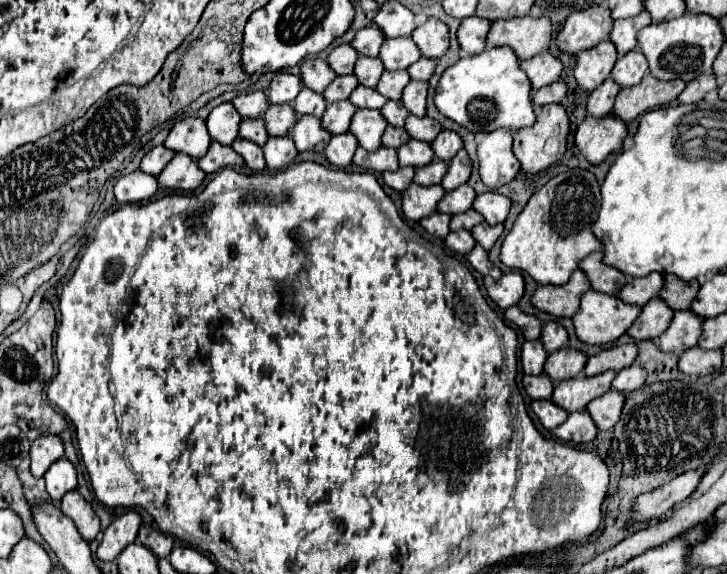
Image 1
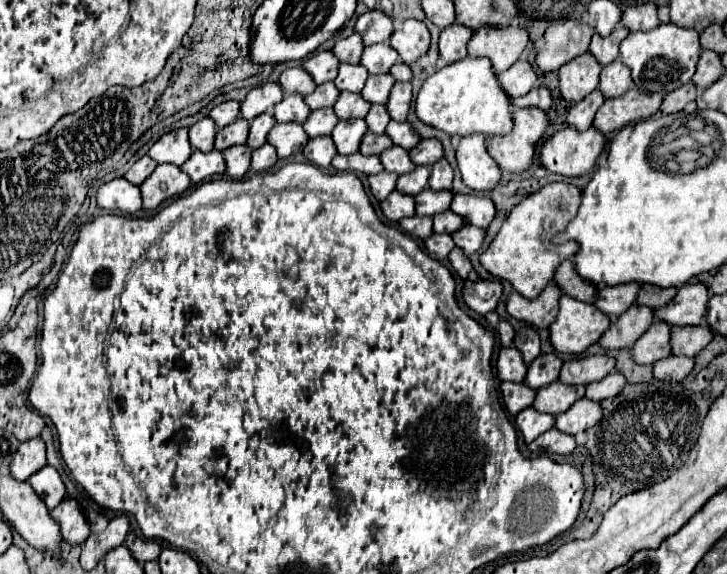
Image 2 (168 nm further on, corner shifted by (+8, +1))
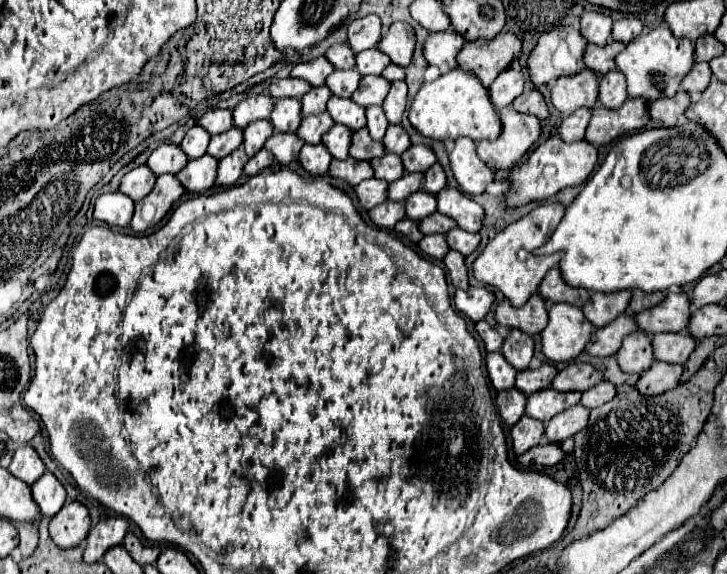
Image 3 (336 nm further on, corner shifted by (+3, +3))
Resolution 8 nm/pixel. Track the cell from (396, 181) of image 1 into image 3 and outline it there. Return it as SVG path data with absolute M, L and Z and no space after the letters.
M371 177L371 179L361 181L355 189L357 189L357 197L359 197L361 205L365 209L373 209L375 205L387 201L387 187L389 187L387 181Z

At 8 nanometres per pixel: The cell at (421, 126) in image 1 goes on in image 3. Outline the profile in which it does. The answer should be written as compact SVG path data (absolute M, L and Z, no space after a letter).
M389 125L387 133L383 137L383 145L387 147L387 151L393 151L393 153L401 155L411 145L411 139L409 139L407 131L401 125Z

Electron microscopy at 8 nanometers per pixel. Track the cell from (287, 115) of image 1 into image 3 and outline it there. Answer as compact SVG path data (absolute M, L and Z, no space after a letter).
M261 119L261 121L253 121L251 125L247 125L243 129L243 149L249 157L253 157L263 143L267 141L267 137L271 137L273 133L273 125L271 119Z

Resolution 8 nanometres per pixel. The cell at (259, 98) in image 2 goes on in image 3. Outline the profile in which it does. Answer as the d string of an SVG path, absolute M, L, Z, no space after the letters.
M259 93L243 99L233 109L233 125L239 129L245 129L249 123L259 121L261 117L269 117L273 111L275 99L269 93Z

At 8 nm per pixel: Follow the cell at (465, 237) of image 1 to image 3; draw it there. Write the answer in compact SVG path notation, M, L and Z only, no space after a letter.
M425 235L419 241L419 247L421 247L423 253L431 255L433 259L443 259L445 253L449 251L449 245L447 245L445 235Z

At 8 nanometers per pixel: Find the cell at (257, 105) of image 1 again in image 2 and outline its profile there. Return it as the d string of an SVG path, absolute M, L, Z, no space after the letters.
M226 101L226 103L216 105L216 107L210 111L208 117L214 119L214 123L216 123L218 129L222 129L222 127L226 127L228 123L232 123L238 113L240 113L240 103L238 103L238 101Z

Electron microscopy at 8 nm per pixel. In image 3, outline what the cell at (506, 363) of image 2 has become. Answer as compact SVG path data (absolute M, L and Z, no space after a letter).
M499 351L487 353L485 361L487 361L487 371L489 371L489 377L491 377L491 383L497 391L511 389L515 385L517 371L513 369L513 365L507 363L503 353L499 353Z

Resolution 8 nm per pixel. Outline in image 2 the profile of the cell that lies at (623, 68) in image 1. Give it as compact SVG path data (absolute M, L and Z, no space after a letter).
M614 61L602 69L598 89L604 93L606 99L614 99L624 95L632 85L634 83L630 79L630 69L626 69L626 65L622 65L620 61Z

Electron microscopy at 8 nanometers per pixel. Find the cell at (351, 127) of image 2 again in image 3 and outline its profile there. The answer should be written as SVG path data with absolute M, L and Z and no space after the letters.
M333 125L331 131L327 131L327 135L323 137L323 143L327 145L333 157L347 159L351 147L351 135L353 135L351 129L347 129L345 125Z

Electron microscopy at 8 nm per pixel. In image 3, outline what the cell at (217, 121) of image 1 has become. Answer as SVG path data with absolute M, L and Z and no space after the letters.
M193 125L193 127L185 133L185 137L183 137L183 141L181 141L181 149L187 153L189 159L201 157L201 155L207 153L209 137L211 137L211 135L207 133L207 129L203 129L201 125Z

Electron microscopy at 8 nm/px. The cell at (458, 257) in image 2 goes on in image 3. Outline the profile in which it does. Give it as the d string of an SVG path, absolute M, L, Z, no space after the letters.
M449 251L443 259L447 271L449 271L449 277L453 281L455 287L461 287L461 289L467 289L469 287L469 271L467 271L467 265L465 265L465 255L461 255L459 251Z

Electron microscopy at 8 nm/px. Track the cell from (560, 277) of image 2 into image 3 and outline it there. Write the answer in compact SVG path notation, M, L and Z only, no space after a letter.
M555 267L547 273L547 277L541 281L539 285L539 293L545 297L545 301L549 303L571 303L571 305L577 305L577 307L583 307L585 303L581 301L579 297L579 289L571 287L565 283L561 271Z

